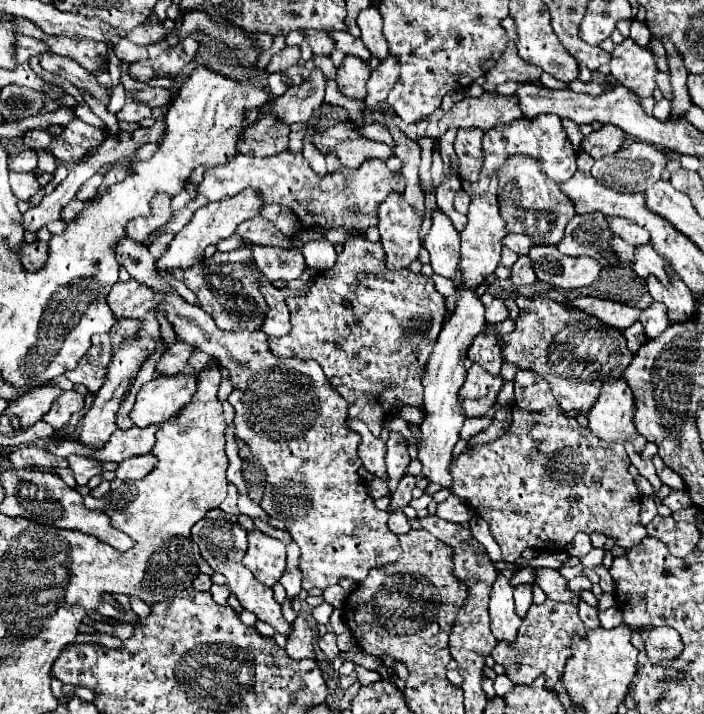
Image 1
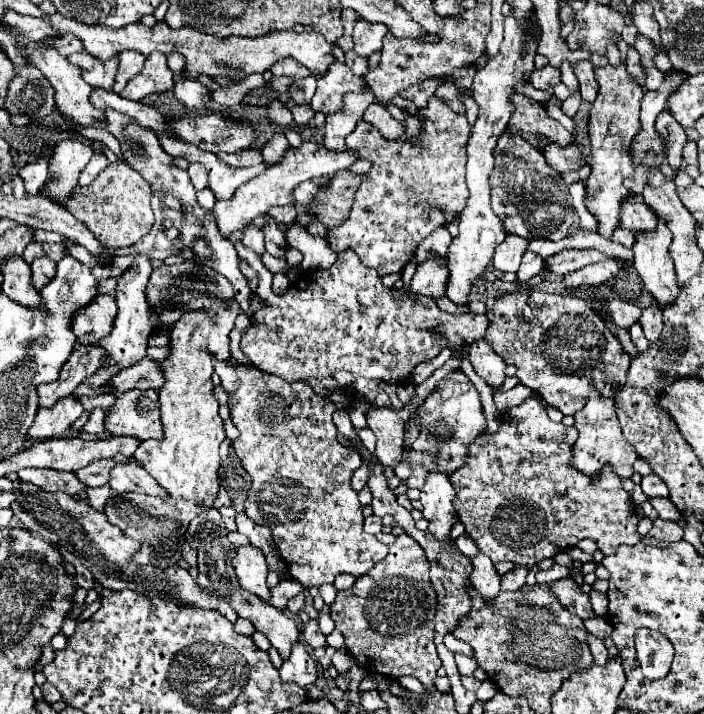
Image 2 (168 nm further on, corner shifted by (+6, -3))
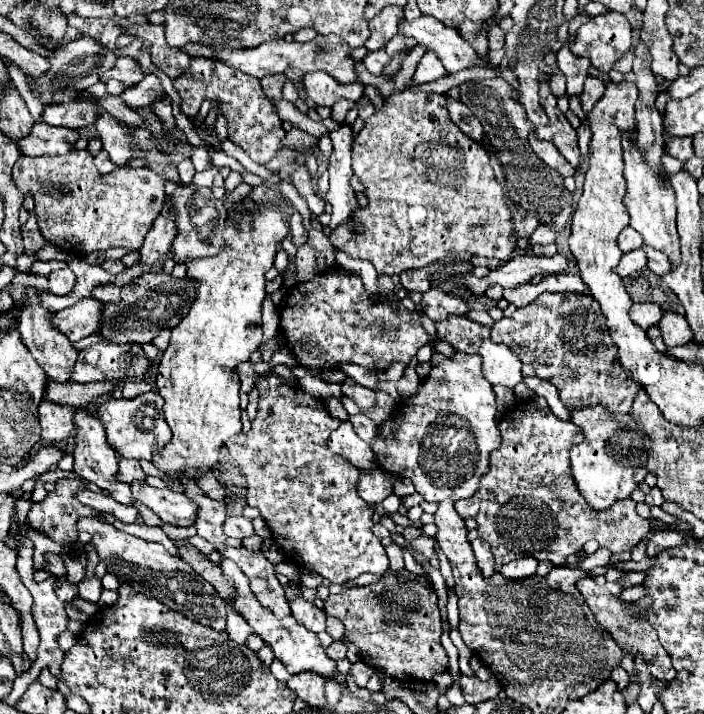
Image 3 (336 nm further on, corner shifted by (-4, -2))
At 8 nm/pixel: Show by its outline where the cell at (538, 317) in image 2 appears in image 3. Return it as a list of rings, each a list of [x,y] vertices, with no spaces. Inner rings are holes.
[[[540,294],[534,302],[530,302],[524,308],[518,308],[510,318],[502,318],[494,322],[492,326],[492,342],[506,344],[514,356],[518,356],[522,362],[532,364],[536,370],[538,378],[544,378],[552,382],[558,388],[560,400],[566,404],[570,410],[580,410],[586,406],[594,404],[604,404],[612,413],[630,414],[632,400],[638,394],[640,384],[630,380],[630,376],[612,376],[608,372],[600,370],[596,352],[592,348],[616,348],[608,326],[606,326],[606,316],[600,310],[600,304],[592,296],[584,294]]]

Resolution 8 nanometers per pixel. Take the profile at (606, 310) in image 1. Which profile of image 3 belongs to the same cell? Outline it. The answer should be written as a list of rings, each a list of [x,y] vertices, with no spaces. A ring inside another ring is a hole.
[[[644,302],[644,304],[632,304],[632,308],[630,308],[630,318],[632,318],[632,322],[634,322],[636,326],[640,326],[642,330],[658,324],[660,316],[662,316],[662,308],[660,308],[658,304],[648,304],[648,302]]]

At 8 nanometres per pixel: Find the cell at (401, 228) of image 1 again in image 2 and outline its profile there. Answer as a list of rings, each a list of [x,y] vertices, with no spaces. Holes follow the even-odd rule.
[[[432,95],[426,107],[416,109],[416,115],[408,113],[404,129],[406,131],[402,137],[390,141],[382,137],[376,127],[372,127],[366,121],[360,121],[356,129],[346,137],[346,149],[354,151],[358,159],[370,161],[372,169],[366,173],[364,181],[356,189],[350,217],[344,223],[326,229],[326,241],[334,253],[340,253],[344,249],[354,249],[360,261],[366,267],[376,269],[380,277],[402,271],[404,265],[410,261],[418,243],[426,239],[434,229],[454,223],[468,201],[468,189],[464,177],[466,177],[466,143],[468,143],[470,125],[466,117],[456,115],[446,105],[444,99]]]

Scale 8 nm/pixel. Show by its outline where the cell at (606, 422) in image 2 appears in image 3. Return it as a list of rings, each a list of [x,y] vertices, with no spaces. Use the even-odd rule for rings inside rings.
[[[602,404],[574,410],[572,422],[584,432],[584,442],[570,450],[572,476],[592,508],[610,508],[620,498],[628,498],[646,476],[648,444],[644,438],[630,438],[638,432],[638,424],[630,414],[612,414]]]

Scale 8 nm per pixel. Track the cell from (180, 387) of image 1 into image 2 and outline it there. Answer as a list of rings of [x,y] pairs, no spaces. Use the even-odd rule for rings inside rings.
[[[128,391],[118,395],[104,417],[104,429],[110,435],[136,437],[138,441],[162,439],[160,403],[156,391]]]

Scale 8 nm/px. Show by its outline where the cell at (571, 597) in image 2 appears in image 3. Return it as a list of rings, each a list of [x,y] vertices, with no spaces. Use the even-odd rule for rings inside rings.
[[[580,578],[578,580],[578,590],[580,594],[584,596],[588,608],[594,612],[596,616],[596,622],[602,624],[610,636],[620,644],[620,648],[628,648],[632,654],[644,654],[644,658],[648,660],[648,664],[652,664],[650,672],[658,678],[658,680],[674,680],[676,676],[676,670],[672,666],[672,660],[670,660],[670,654],[660,646],[658,642],[658,634],[654,632],[654,628],[650,628],[650,624],[646,624],[646,620],[638,618],[638,616],[630,616],[626,612],[628,604],[626,602],[620,602],[616,596],[612,596],[604,586],[598,586],[594,580],[590,578]]]

